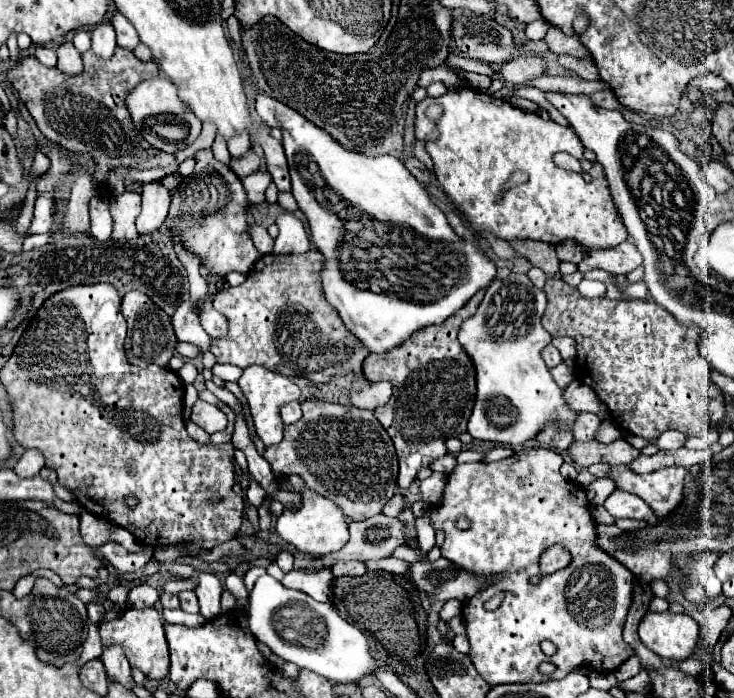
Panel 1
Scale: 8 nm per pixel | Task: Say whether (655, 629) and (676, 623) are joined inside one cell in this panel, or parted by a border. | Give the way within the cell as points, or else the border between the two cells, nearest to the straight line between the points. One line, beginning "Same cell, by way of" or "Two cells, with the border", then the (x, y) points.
Same cell, by way of (665, 627)

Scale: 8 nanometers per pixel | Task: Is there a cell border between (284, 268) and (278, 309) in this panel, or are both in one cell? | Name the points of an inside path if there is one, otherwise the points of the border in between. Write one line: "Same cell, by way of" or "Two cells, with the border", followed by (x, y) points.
Same cell, by way of (282, 286)

